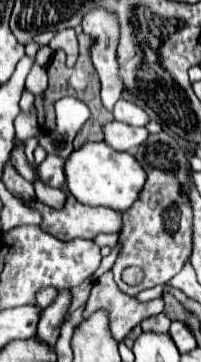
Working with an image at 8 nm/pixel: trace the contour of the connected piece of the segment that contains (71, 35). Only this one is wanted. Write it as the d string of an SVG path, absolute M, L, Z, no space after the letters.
M72 28L58 32L52 40L50 40L50 48L52 50L64 50L66 52L66 66L74 66L76 58L78 58L78 42L76 42L76 32Z

